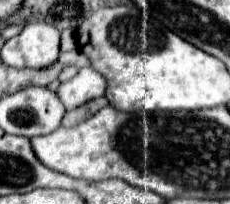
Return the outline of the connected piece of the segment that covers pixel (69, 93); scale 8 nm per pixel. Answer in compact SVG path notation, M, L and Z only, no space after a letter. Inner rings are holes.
M86 66L86 68L80 68L74 78L70 78L68 82L62 82L56 90L56 96L60 98L66 110L74 110L86 104L88 100L104 96L104 90L106 90L104 78L96 70Z

